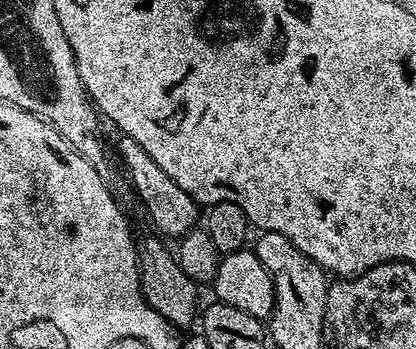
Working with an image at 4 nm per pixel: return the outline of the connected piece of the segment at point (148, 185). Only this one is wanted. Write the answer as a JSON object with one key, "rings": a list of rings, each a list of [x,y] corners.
{"rings":[[[120,135],[118,139],[119,152],[123,155],[121,164],[125,169],[125,175],[131,183],[138,203],[140,205],[143,203],[152,226],[156,228],[152,229],[163,238],[186,236],[200,223],[200,205],[196,204],[195,199],[189,194],[185,194],[185,190],[181,190],[181,186],[177,186],[177,182],[173,182],[173,178],[169,178],[169,174],[165,174],[165,170],[161,170],[161,166],[157,166],[157,162],[153,162],[153,158],[149,158],[149,154],[145,154],[145,150],[137,146],[137,142],[133,142],[133,138]]]}

